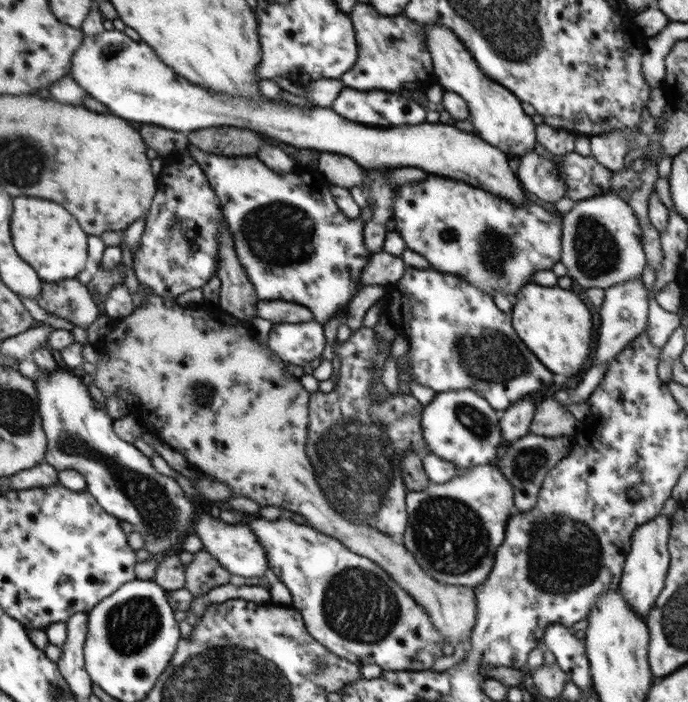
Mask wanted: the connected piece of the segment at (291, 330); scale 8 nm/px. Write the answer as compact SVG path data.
M315 320L273 323L268 346L286 363L309 366L310 362L321 358L326 348L323 324Z

